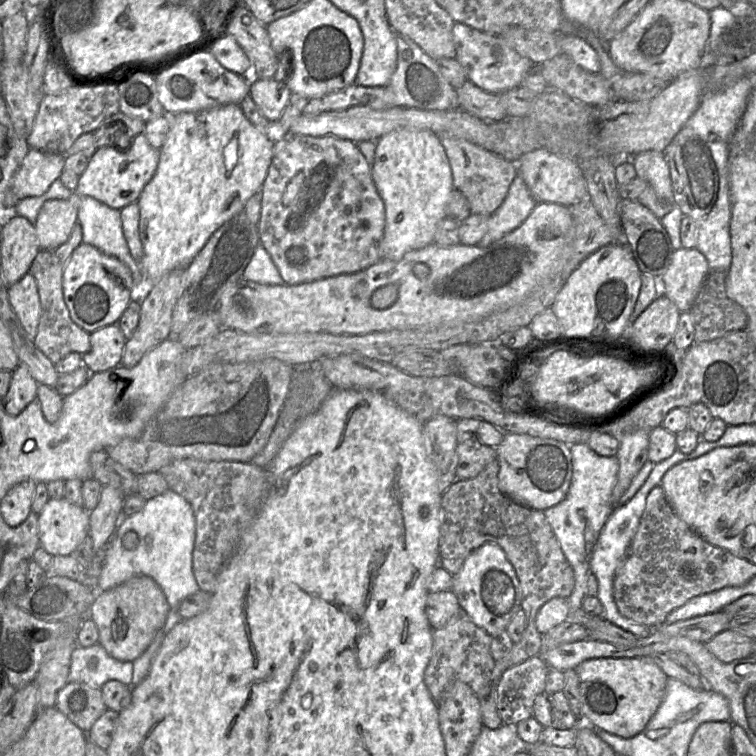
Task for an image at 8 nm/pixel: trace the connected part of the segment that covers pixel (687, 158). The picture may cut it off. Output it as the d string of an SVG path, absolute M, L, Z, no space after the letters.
M693 137L683 144L673 143L664 150L670 167L674 204L695 222L703 220L713 208L719 190L719 175L708 144L699 137Z

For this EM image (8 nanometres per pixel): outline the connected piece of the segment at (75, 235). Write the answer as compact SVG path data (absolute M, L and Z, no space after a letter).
M76 223L69 239L54 250L40 250L33 260L29 273L35 278L40 299L40 319L34 345L53 364L59 363L72 352L81 356L90 348L90 333L75 324L64 302L62 276L73 251L82 243L82 228Z

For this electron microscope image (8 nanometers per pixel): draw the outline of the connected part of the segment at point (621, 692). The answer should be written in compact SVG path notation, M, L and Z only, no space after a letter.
M651 657L588 659L576 671L585 722L622 738L642 732L665 697L668 677Z

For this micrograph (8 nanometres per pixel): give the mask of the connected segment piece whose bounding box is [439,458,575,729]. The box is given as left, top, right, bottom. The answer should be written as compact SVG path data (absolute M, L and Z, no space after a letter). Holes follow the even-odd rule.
M496 458L490 461L475 478L456 479L445 491L442 496L442 527L439 547L439 565L455 576L460 572L465 560L473 551L485 543L495 543L504 550L520 582L522 591L521 609L526 614L526 628L522 639L514 645L508 655L496 661L489 684L478 694L483 725L489 729L497 729L503 724L497 709L497 686L502 674L509 668L541 654L542 634L538 632L536 626L536 618L540 608L555 597L568 599L575 585L573 569L566 559L544 511L529 508L505 495L498 486L499 468L499 462ZM486 518L497 518L503 525L503 534L500 536L484 534L482 526Z

